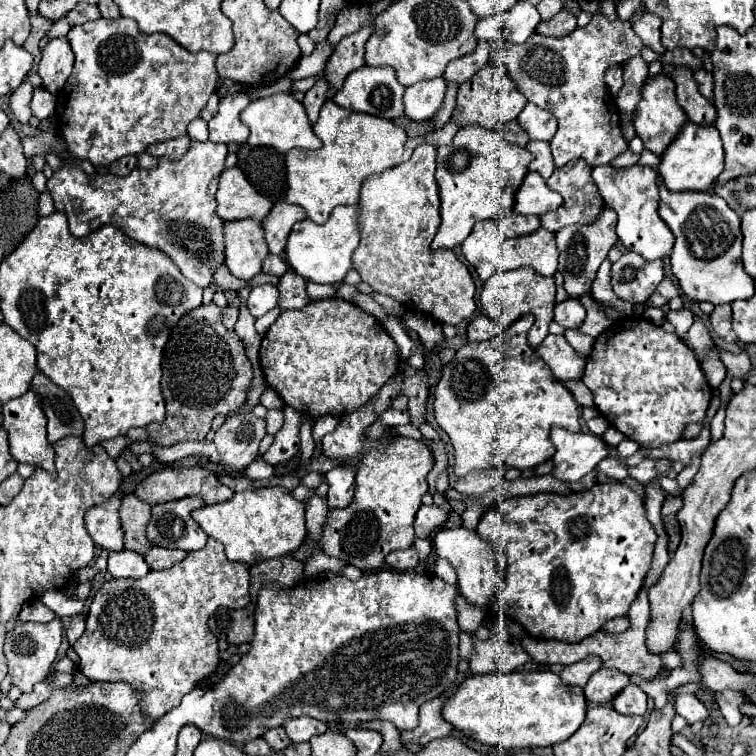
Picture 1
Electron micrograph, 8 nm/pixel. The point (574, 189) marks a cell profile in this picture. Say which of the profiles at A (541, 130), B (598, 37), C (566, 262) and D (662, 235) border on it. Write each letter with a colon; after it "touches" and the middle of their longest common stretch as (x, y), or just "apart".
A: apart
B: touches (575, 160)
C: touches (581, 223)
D: touches (596, 186)

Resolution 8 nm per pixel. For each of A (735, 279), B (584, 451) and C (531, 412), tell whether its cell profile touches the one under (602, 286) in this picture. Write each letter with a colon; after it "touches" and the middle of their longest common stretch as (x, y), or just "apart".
A: apart
B: apart
C: apart

